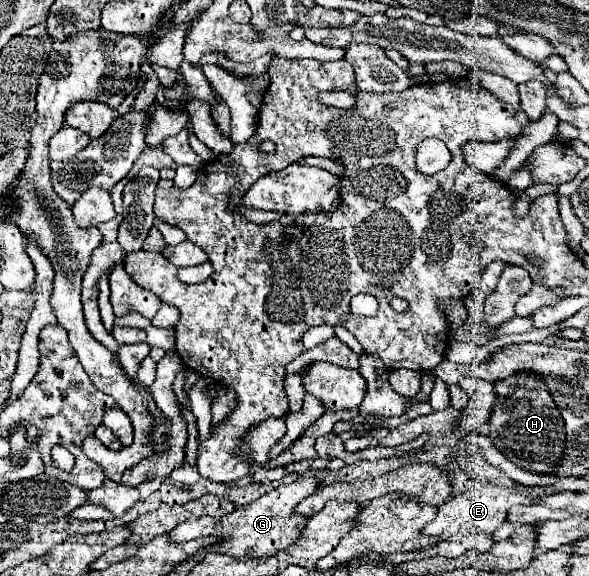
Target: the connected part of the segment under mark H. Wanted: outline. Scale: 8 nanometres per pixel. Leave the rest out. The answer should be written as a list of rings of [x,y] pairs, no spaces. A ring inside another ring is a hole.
[[[518,371],[494,385],[496,403],[490,417],[490,439],[514,465],[538,475],[538,477],[558,477],[556,469],[566,451],[566,431],[562,417],[550,391],[546,389],[544,377],[538,373]],[[530,449],[538,449],[538,455],[530,455]]]

